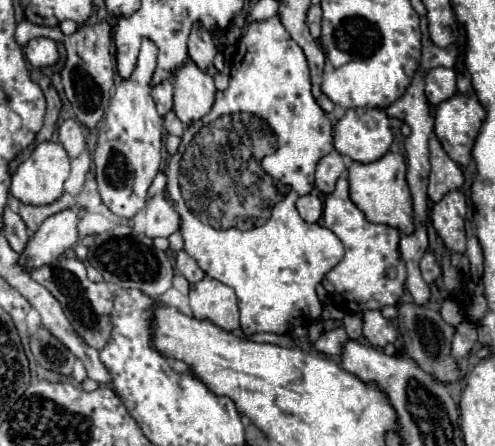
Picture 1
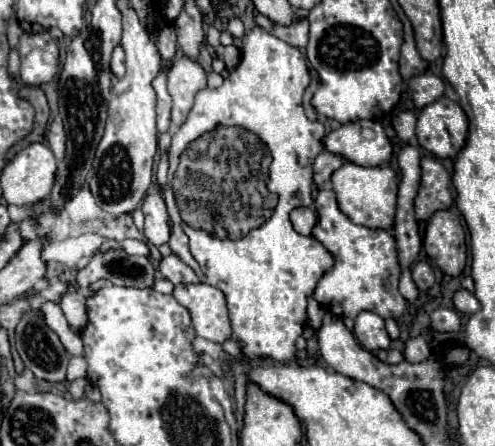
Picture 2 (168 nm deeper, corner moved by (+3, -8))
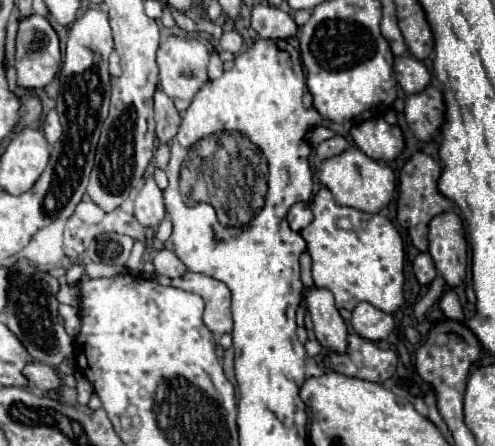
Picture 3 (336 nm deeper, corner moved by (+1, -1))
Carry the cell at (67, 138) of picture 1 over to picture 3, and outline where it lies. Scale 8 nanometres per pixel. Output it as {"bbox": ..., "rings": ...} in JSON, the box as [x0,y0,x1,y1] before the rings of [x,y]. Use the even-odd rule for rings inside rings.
{"bbox":[43,109,61,145],"rings":[[[51,109],[45,117],[45,123],[43,123],[43,133],[45,133],[45,139],[49,145],[55,145],[59,139],[61,139],[61,123],[59,123],[59,115],[55,109]]]}

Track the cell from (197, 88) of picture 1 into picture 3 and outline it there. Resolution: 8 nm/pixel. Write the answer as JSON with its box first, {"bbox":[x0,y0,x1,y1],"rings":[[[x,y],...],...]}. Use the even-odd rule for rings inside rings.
{"bbox":[157,35,209,113],"rings":[[[171,35],[165,41],[161,41],[161,45],[157,49],[159,89],[163,89],[163,93],[173,99],[179,113],[185,113],[185,109],[191,105],[195,93],[207,83],[207,59],[209,59],[209,51],[197,39],[185,39],[185,37]],[[187,71],[189,71],[189,75],[185,75]]]}

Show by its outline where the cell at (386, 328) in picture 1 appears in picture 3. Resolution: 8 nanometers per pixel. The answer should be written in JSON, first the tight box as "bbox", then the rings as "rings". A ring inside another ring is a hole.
{"bbox":[351,303,393,341],"rings":[[[359,303],[353,309],[353,317],[351,317],[351,327],[369,341],[381,341],[387,339],[389,333],[393,331],[393,317],[379,311],[377,307],[373,307],[371,303]]]}

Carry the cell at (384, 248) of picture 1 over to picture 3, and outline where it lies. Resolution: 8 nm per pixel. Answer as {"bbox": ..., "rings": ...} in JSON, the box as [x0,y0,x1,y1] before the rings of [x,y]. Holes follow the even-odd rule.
{"bbox":[301,187,403,313],"rings":[[[323,187],[311,201],[311,211],[315,215],[313,223],[301,231],[301,237],[307,243],[307,251],[313,259],[313,281],[317,287],[325,287],[335,295],[335,305],[339,309],[353,311],[357,303],[367,301],[385,313],[393,313],[403,303],[403,241],[393,223],[379,213],[365,213],[353,207],[339,207],[333,201],[333,195],[327,187]]]}

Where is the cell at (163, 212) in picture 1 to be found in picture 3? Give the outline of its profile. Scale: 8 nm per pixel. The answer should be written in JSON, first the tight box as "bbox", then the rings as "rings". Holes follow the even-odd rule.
{"bbox":[135,177,165,227],"rings":[[[149,177],[143,181],[135,195],[135,219],[143,227],[157,227],[165,215],[165,205],[163,205],[163,193],[157,187],[155,179]]]}

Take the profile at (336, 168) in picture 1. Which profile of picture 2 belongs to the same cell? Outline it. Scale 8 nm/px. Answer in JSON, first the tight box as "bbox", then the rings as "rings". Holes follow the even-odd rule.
{"bbox":[313,152,343,188],"rings":[[[321,152],[317,158],[315,158],[315,164],[313,164],[313,180],[315,180],[315,186],[321,188],[325,182],[331,180],[331,174],[341,168],[343,164],[343,158],[341,156],[335,156],[331,152]]]}

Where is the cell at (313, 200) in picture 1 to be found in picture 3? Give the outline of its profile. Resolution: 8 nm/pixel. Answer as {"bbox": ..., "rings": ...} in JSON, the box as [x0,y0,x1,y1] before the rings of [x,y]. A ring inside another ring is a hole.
{"bbox":[287,203,313,231],"rings":[[[295,203],[289,209],[287,221],[289,221],[289,227],[293,231],[301,231],[301,229],[305,229],[313,221],[313,213],[311,213],[311,209],[309,209],[307,203]]]}

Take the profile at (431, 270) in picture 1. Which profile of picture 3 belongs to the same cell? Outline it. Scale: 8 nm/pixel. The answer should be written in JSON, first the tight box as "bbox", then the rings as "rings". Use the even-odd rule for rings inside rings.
{"bbox":[413,253,437,285],"rings":[[[419,253],[413,259],[413,273],[421,285],[429,285],[437,277],[437,271],[429,253]]]}

